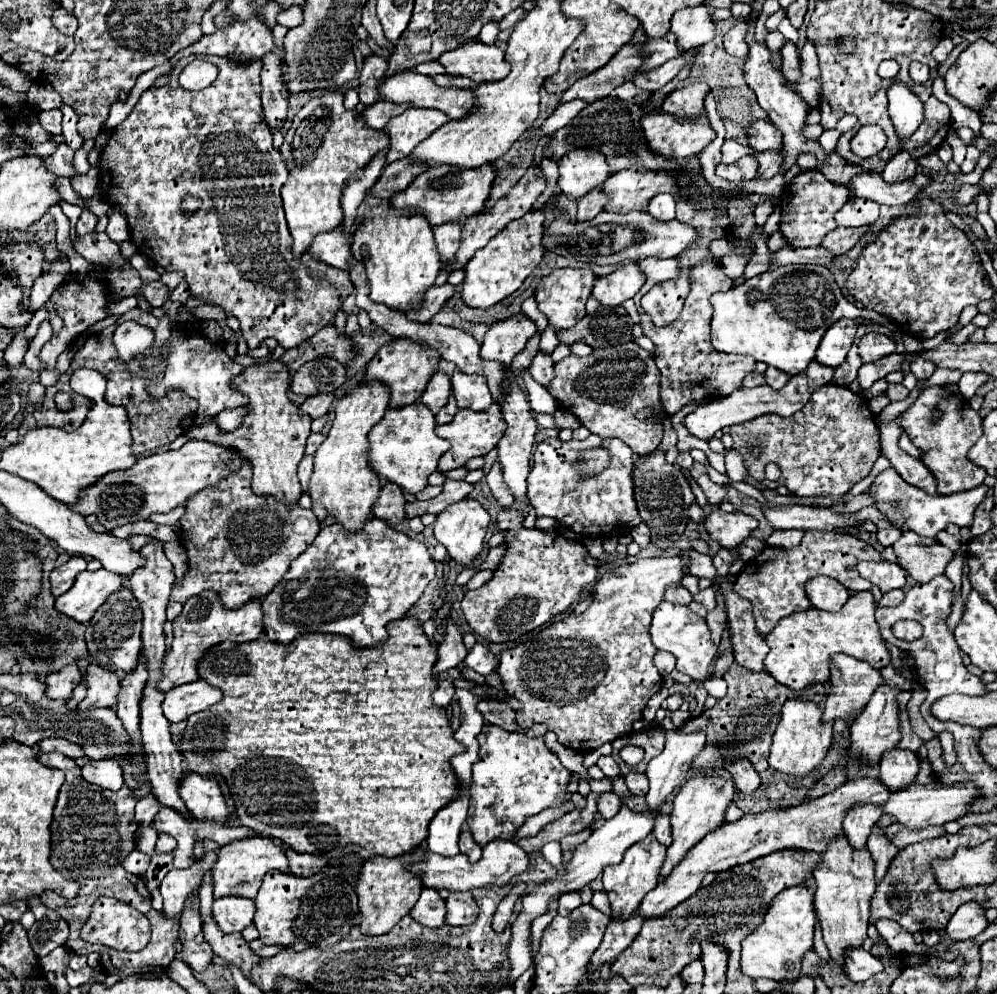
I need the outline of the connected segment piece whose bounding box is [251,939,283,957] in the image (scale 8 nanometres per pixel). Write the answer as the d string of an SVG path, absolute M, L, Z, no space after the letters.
M255 939L255 941L251 941L251 949L253 949L255 955L259 955L259 957L273 957L273 955L279 953L283 947L269 947L269 945L259 943L259 939Z

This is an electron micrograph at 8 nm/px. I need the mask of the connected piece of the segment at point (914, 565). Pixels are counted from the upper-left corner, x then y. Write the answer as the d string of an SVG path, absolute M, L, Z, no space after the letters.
M903 533L899 541L893 543L893 551L899 559L899 565L915 581L931 581L935 575L941 575L947 563L953 559L953 551L941 543L921 545L921 539L913 533Z

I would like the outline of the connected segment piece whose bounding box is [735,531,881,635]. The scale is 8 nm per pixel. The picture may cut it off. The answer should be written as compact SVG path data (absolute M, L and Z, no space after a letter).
M807 531L801 545L793 549L783 547L767 547L755 559L747 561L739 577L735 579L735 591L753 603L753 615L757 623L757 631L767 635L781 617L787 617L795 611L811 608L805 595L805 583L815 575L827 575L845 585L851 593L870 590L872 584L863 579L853 565L859 561L879 561L881 553L873 549L869 543L841 533L823 533L823 531Z

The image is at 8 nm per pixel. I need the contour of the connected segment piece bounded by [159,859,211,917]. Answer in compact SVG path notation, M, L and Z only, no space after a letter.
M199 861L199 863L193 863L191 867L187 869L171 869L159 891L163 895L163 911L167 917L179 917L183 913L183 905L187 901L187 897L199 889L201 881L203 881L203 875L211 869L211 865L207 861Z

